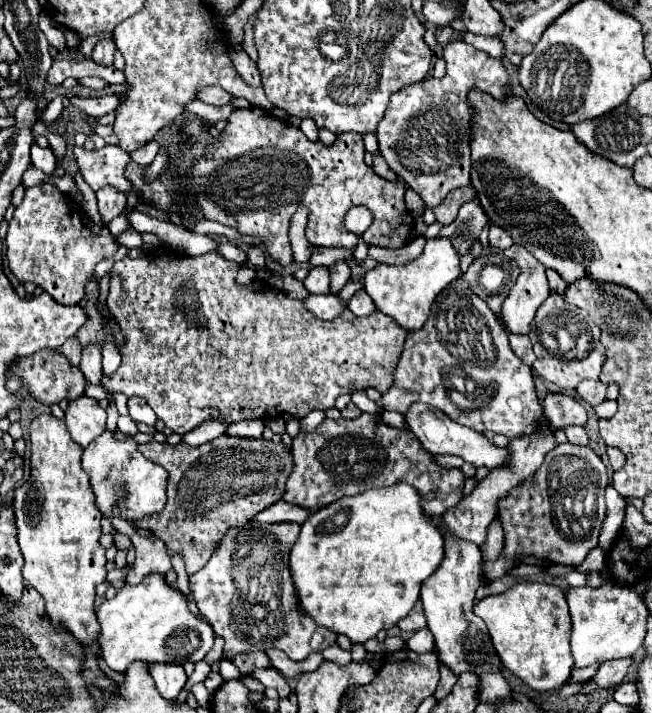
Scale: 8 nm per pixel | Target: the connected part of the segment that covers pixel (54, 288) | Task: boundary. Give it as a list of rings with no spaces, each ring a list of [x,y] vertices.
[[[49,182],[25,190],[25,198],[21,206],[15,208],[9,222],[5,244],[11,272],[21,282],[43,286],[45,292],[49,292],[59,304],[79,304],[95,264],[111,258],[119,248],[107,226],[95,234],[85,224],[81,208],[77,208],[67,194]]]

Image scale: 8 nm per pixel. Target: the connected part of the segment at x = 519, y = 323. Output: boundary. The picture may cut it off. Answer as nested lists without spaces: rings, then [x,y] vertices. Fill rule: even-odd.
[[[519,244],[503,250],[503,254],[515,260],[521,268],[515,286],[503,302],[503,324],[513,334],[529,334],[529,324],[537,308],[551,294],[545,278],[545,268]]]

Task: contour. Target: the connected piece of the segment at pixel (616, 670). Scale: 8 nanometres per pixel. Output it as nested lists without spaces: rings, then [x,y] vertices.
[[[631,656],[619,658],[615,662],[603,662],[601,668],[597,670],[597,674],[593,676],[593,680],[583,688],[583,694],[593,692],[595,688],[607,688],[611,684],[621,684],[631,664],[633,664],[633,658]]]

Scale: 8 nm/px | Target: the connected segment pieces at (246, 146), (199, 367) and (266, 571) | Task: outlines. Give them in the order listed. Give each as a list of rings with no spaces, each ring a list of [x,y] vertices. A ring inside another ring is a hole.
[[[251,106],[247,110],[235,110],[229,116],[221,138],[213,138],[213,142],[207,144],[205,154],[199,156],[187,172],[185,182],[177,182],[173,166],[161,172],[153,182],[147,182],[143,176],[147,166],[135,164],[133,160],[127,164],[127,180],[133,184],[133,192],[139,194],[145,206],[181,214],[177,200],[183,200],[185,204],[195,206],[207,220],[261,238],[271,258],[281,266],[287,266],[293,262],[287,236],[291,214],[301,206],[309,208],[305,236],[313,246],[353,250],[359,238],[343,228],[343,216],[355,204],[363,204],[373,212],[373,224],[361,236],[365,244],[401,248],[411,242],[413,222],[405,206],[407,184],[403,180],[391,182],[381,178],[365,164],[363,156],[365,146],[361,134],[343,132],[337,134],[331,146],[325,146],[321,140],[311,142],[301,128],[291,122]]]
[[[165,249],[155,252],[155,256],[151,258],[141,258],[141,260],[133,260],[133,258],[123,258],[119,262],[115,262],[115,266],[111,268],[109,276],[111,276],[111,290],[109,290],[109,310],[113,314],[113,318],[117,320],[121,334],[125,336],[125,344],[121,346],[121,356],[123,362],[119,366],[119,370],[111,376],[101,378],[101,386],[105,386],[109,392],[121,392],[125,396],[141,396],[149,402],[149,406],[153,408],[153,412],[165,422],[167,428],[171,428],[177,434],[185,434],[189,430],[193,430],[195,426],[199,426],[203,420],[215,416],[219,420],[225,422],[237,422],[237,420],[245,420],[245,418],[275,418],[281,414],[295,414],[299,418],[307,416],[311,410],[327,410],[335,404],[335,398],[339,394],[353,394],[357,390],[367,390],[367,388],[377,388],[381,394],[385,394],[391,384],[393,384],[393,370],[399,362],[399,356],[403,352],[403,342],[407,332],[399,326],[395,326],[393,318],[385,318],[385,314],[373,312],[367,318],[355,318],[351,324],[345,322],[343,318],[335,318],[331,322],[319,320],[315,318],[301,300],[293,300],[289,298],[283,290],[273,288],[269,282],[265,280],[255,280],[247,286],[237,284],[237,270],[239,264],[237,262],[229,262],[223,256],[219,256],[215,250],[207,252],[203,256],[191,258],[191,256],[182,256],[178,253],[175,255]],[[162,254],[167,254],[167,260],[159,260]]]
[[[295,522],[235,526],[221,538],[209,562],[197,574],[189,576],[191,596],[199,612],[213,626],[215,634],[225,640],[225,660],[269,648],[283,650],[291,660],[303,660],[311,652],[335,644],[337,634],[323,630],[323,626],[315,624],[313,618],[307,618],[307,614],[299,610],[299,596],[291,582],[289,566],[289,552],[299,530],[301,524]]]

